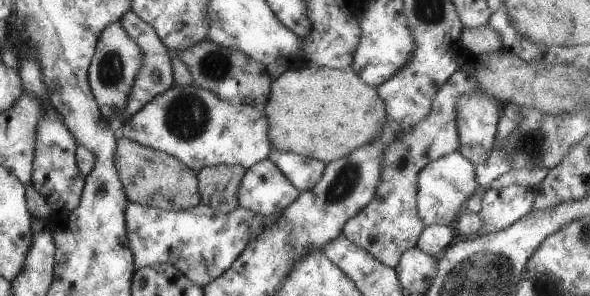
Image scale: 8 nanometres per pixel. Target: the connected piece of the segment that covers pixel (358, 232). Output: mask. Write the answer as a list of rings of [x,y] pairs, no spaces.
[[[458,68],[436,92],[430,113],[387,145],[383,153],[383,172],[374,199],[344,224],[342,234],[348,241],[359,245],[380,263],[394,269],[402,254],[416,247],[425,228],[417,208],[420,170],[424,169],[428,162],[459,149],[461,141],[456,121],[456,104],[459,97],[478,91],[484,93],[476,78],[464,68]]]

